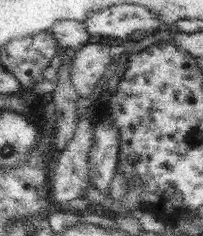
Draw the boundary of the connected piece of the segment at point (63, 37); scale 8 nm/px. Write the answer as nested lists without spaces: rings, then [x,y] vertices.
[[[62,22],[52,30],[56,44],[59,46],[59,54],[57,56],[57,67],[61,67],[63,56],[70,56],[69,60],[74,60],[76,54],[88,46],[89,32],[84,24],[77,22]]]

